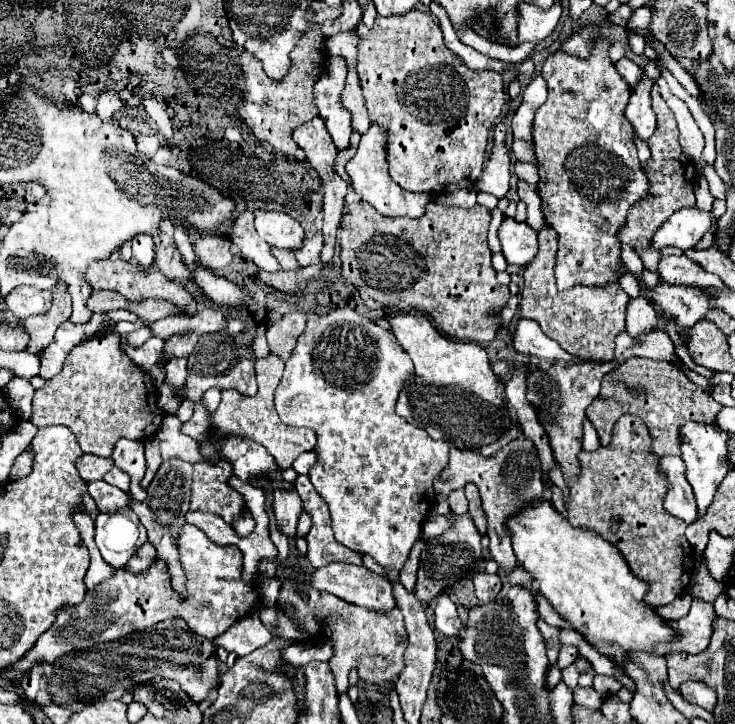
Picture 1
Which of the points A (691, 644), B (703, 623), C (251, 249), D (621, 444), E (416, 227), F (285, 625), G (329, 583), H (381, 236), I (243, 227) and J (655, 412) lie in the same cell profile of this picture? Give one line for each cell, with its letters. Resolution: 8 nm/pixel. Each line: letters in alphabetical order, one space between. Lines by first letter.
A B
C I
D
E H
F
G
J

